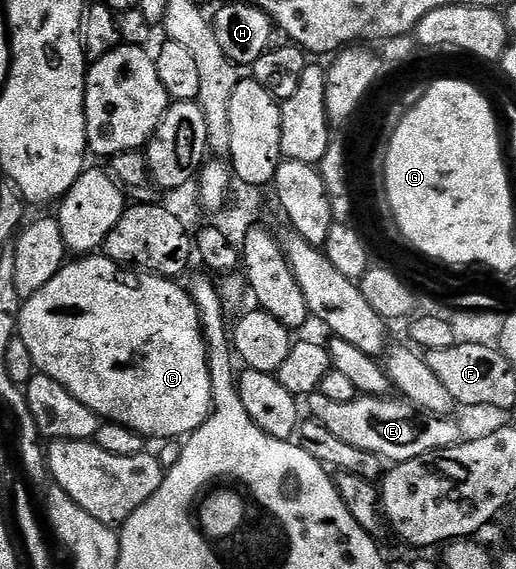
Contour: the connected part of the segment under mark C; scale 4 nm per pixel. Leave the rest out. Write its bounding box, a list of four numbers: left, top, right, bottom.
[16,256,214,440]

